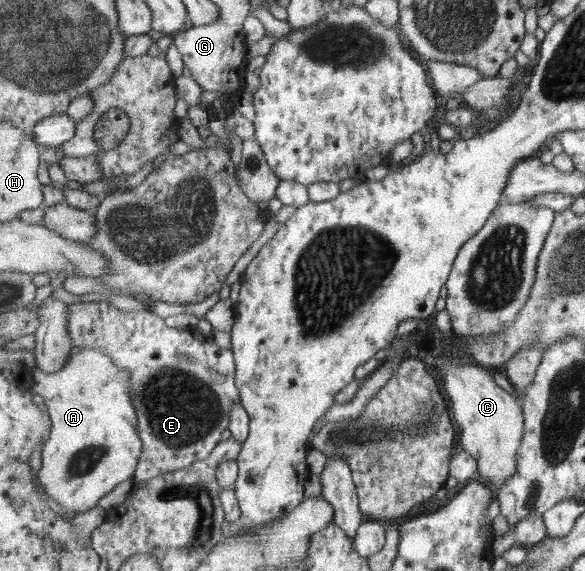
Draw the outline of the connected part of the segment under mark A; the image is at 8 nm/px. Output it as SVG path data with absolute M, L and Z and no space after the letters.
M87 347L78 353L73 351L69 360L65 363L65 366L57 372L45 372L39 366L35 366L33 371L33 391L36 392L37 395L41 395L47 402L47 407L49 408L48 412L51 416L51 424L53 424L51 437L49 437L49 441L47 441L42 448L42 464L37 478L46 488L46 491L64 506L65 510L74 510L77 513L87 512L87 510L95 508L97 502L99 502L101 498L105 498L109 492L113 492L121 482L134 479L137 465L139 465L142 452L144 452L143 440L141 440L141 436L139 436L139 418L137 418L137 410L135 410L135 404L133 404L133 398L131 398L132 390L130 388L132 388L132 372L129 369L117 366L112 356L109 356L101 349L90 349Z

